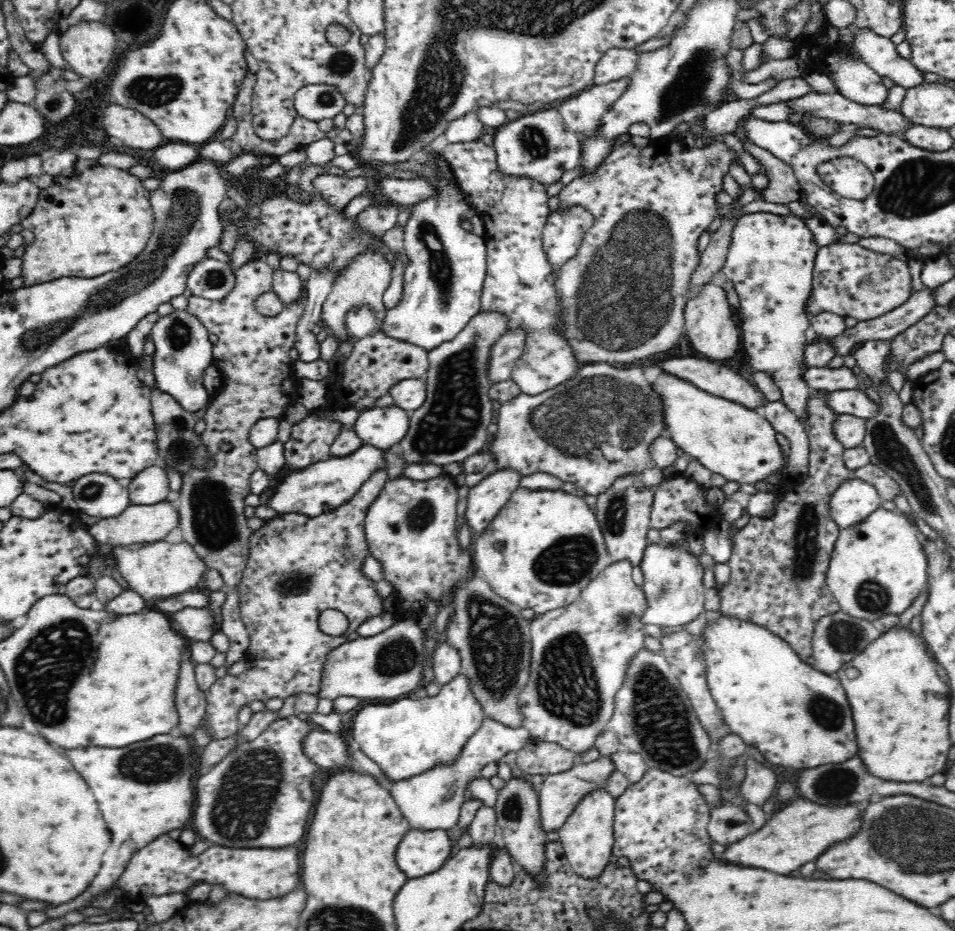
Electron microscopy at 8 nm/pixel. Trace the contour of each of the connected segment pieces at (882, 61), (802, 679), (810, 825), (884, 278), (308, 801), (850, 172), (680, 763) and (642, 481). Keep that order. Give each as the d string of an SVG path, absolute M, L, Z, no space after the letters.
M870 29L860 32L852 42L851 48L858 51L864 63L881 78L886 77L898 86L909 89L931 79L928 74L918 70L912 60L902 58L896 44L882 36L875 36Z
M723 614L708 625L703 641L706 645L707 685L725 724L747 745L758 748L765 763L811 769L840 764L858 754L852 710L841 682L806 664L782 637L750 621Z
M802 795L794 796L781 805L779 811L758 831L728 845L721 858L734 864L761 868L779 875L790 875L800 866L816 860L826 848L848 840L862 828L862 808L858 804L820 806Z
M836 242L817 250L813 285L806 309L810 318L826 311L859 321L872 320L902 306L912 292L912 279L906 260L872 251L858 243Z
M296 714L275 720L257 739L242 743L210 772L199 775L195 782L196 808L192 818L198 836L230 848L286 848L300 842L306 834L306 822L314 806L312 780L322 770L302 751L302 738L312 730L309 720L300 720Z
M838 157L818 166L822 183L844 198L864 200L875 184L872 172L859 160Z
M644 648L634 659L628 662L624 682L618 688L614 700L614 714L608 721L607 730L616 733L619 738L619 750L630 750L642 755L647 768L657 768L674 776L689 776L698 770L711 756L710 737L698 721L689 696L682 689L675 669L668 664L660 652L651 652Z
M652 466L651 469L642 473L618 476L608 490L597 495L597 502L594 506L595 516L602 528L604 541L606 541L606 547L613 562L626 560L638 566L643 560L648 531L652 528L654 491L662 481L660 468Z

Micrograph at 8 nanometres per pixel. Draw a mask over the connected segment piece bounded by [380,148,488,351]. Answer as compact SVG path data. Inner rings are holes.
M422 148L422 150L419 152L414 152L414 155L414 159L418 159L420 163L427 164L428 167L430 167L430 169L436 173L436 175L434 178L430 178L425 174L422 175L421 173L416 172L417 178L413 180L427 180L427 182L429 182L429 184L431 184L431 186L436 189L436 192L434 192L432 196L428 196L428 198L422 198L422 200L418 200L416 204L412 204L409 208L409 218L405 227L403 228L403 242L406 254L405 256L408 257L408 260L406 260L408 261L408 264L405 265L403 273L403 295L395 308L390 308L387 310L386 317L382 320L380 327L388 336L391 336L392 338L397 338L398 340L403 340L404 342L415 344L416 346L420 346L429 351L433 348L436 348L439 344L445 343L446 341L452 340L455 336L458 336L458 333L470 322L470 320L472 320L476 314L481 312L480 300L483 284L486 278L486 271L488 268L487 248L483 237L476 236L471 231L466 231L462 227L462 222L464 220L470 221L470 219L476 215L476 212L467 200L463 190L459 187L460 185L458 185L458 181L456 181L456 178L454 178L454 174L452 170L450 170L450 164L447 164L447 160L445 160L445 156L443 156L443 151L435 151L432 149L424 150L424 148ZM439 160L446 162L449 171L453 175L452 179L447 178L447 176L445 176L445 174L443 174L441 171L441 168L437 166Z

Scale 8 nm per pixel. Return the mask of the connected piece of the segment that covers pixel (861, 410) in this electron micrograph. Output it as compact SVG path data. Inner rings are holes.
M860 389L837 390L827 396L830 408L837 414L853 414L864 420L879 415L881 404L860 391Z

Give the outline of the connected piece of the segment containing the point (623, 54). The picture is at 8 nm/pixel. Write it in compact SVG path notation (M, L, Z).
M612 48L602 55L602 60L596 64L594 85L618 82L622 78L629 78L637 66L639 54L633 49Z

